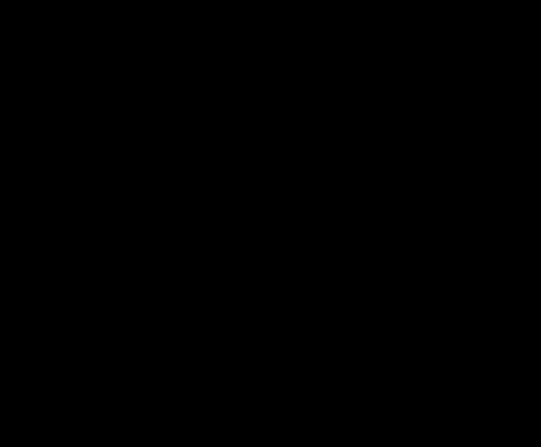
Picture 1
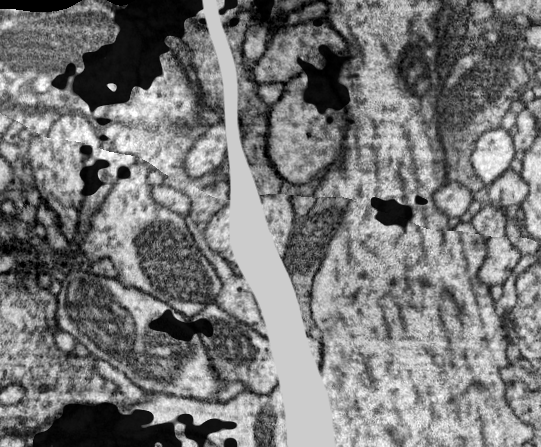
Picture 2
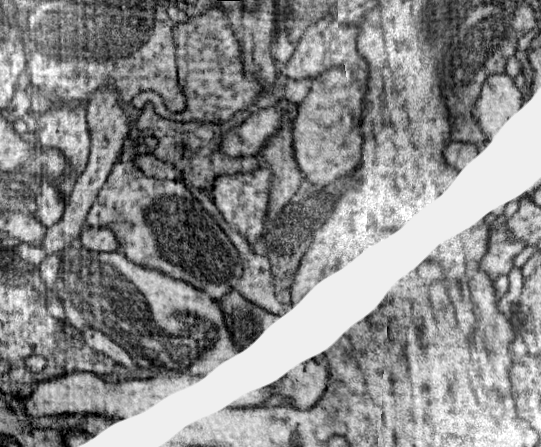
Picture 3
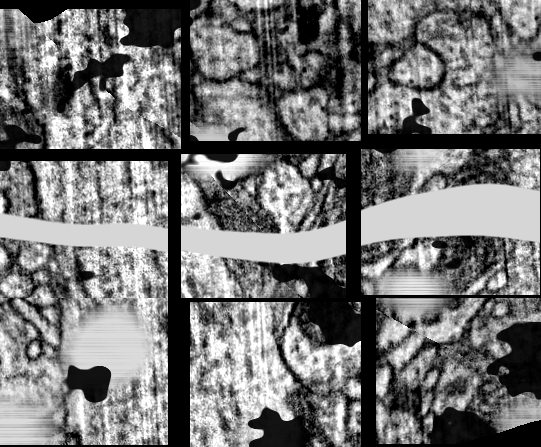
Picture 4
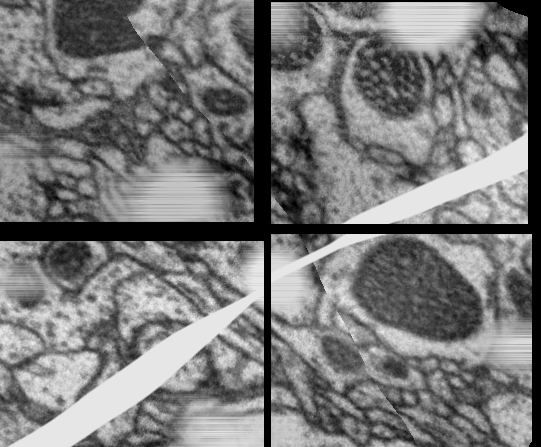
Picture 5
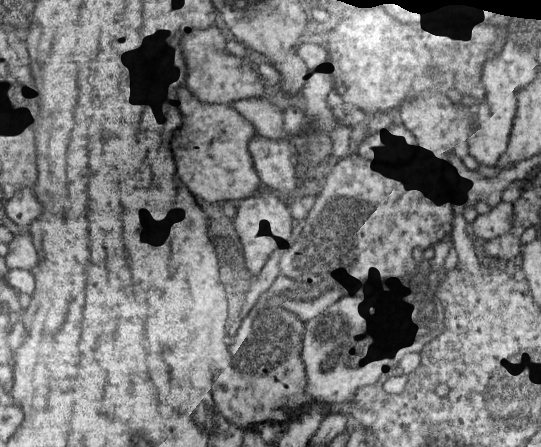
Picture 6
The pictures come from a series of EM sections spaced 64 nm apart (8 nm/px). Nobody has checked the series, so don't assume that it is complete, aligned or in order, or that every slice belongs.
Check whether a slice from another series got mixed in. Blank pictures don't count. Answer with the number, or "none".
5

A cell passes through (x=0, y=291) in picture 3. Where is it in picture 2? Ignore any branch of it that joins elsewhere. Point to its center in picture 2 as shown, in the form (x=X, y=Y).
(x=7, y=336)

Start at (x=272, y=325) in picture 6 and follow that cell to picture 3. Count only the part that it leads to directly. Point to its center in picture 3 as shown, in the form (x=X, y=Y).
(x=295, y=377)

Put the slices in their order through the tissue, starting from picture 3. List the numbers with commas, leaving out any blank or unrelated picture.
3, 2, 4, 6

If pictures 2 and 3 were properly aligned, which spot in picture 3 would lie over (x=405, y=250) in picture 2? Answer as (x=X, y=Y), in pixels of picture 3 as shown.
(x=395, y=204)

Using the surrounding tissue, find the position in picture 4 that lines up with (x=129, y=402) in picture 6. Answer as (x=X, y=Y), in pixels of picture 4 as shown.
(x=202, y=433)

